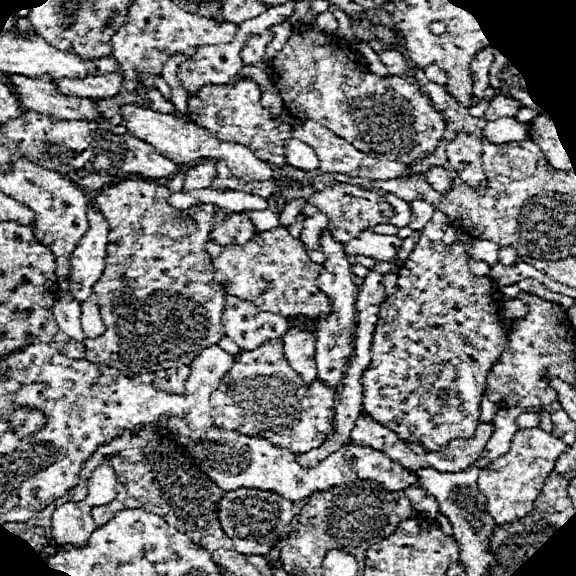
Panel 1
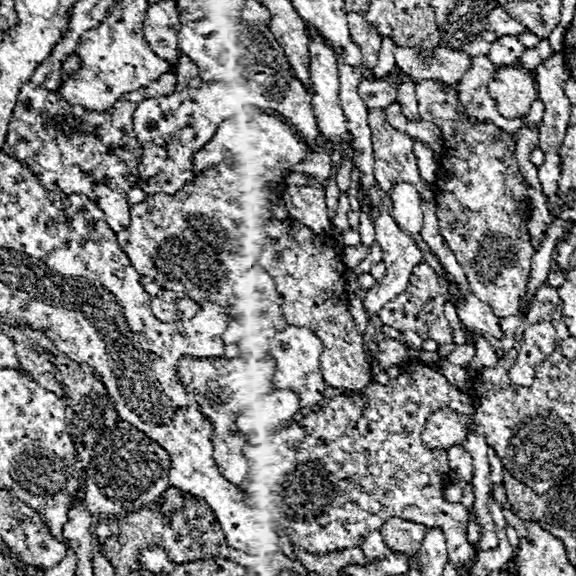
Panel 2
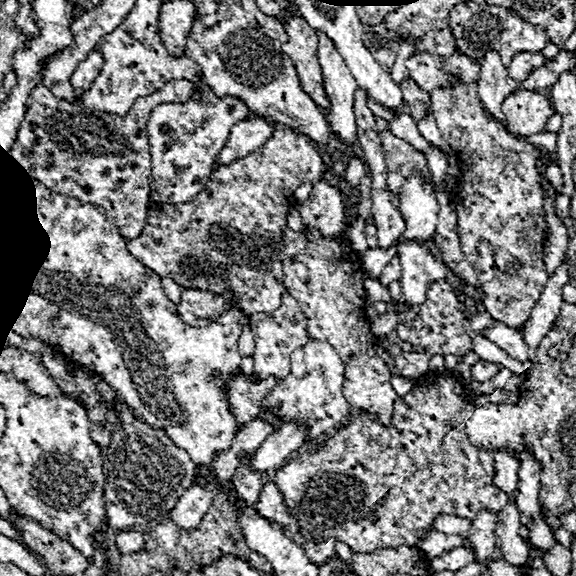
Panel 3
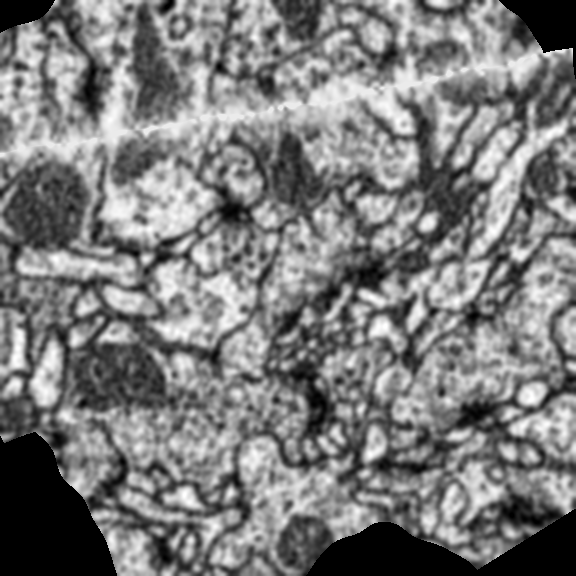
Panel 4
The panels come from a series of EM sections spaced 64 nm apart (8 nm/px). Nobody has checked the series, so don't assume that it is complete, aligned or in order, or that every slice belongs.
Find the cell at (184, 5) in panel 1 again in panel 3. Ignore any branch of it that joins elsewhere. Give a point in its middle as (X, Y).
(478, 30)

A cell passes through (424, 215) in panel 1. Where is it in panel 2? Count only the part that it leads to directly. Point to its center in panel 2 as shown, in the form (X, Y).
(463, 355)

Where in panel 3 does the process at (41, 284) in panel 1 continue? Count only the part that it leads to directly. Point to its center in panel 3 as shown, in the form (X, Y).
(106, 160)

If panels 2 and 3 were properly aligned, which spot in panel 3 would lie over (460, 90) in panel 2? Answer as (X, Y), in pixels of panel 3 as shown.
(475, 105)

